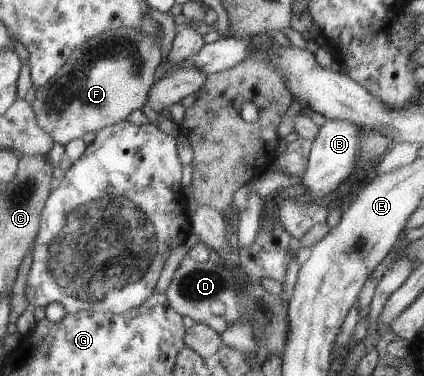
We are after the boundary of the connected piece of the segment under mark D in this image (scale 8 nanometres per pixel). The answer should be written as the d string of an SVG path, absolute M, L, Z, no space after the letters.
M186 253L166 295L182 317L190 317L196 323L212 326L221 334L234 327L240 319L250 319L258 348L265 348L268 353L282 358L290 335L289 306L279 296L268 293L260 281L248 274L236 277L236 271L238 267L228 267L216 258L208 262L196 262Z

